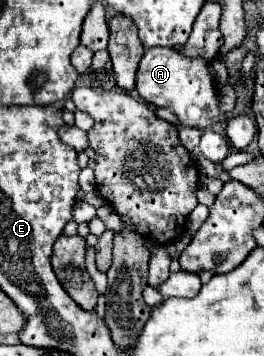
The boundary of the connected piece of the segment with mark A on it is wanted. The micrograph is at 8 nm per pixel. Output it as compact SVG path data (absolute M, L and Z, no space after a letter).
M149 48L139 64L135 90L139 96L157 106L157 108L171 108L183 126L193 126L199 130L205 130L221 120L225 120L225 114L219 110L219 96L215 90L215 84L209 76L207 62L205 60L191 60L183 58L183 54L175 48Z

